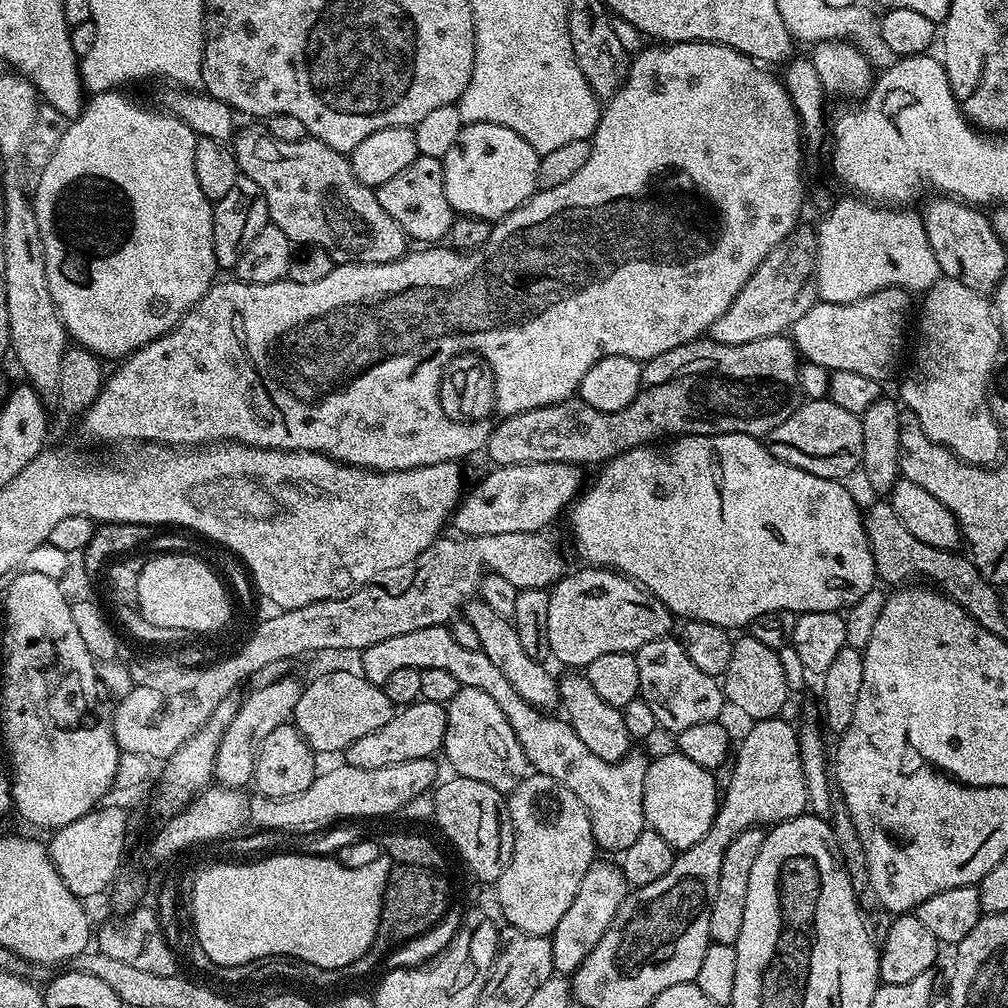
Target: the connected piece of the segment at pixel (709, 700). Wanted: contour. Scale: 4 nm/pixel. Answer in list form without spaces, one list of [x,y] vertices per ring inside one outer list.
[[[679,639],[646,642],[646,646],[642,646],[634,655],[638,662],[639,699],[650,706],[661,729],[669,728],[669,733],[675,734],[686,730],[686,726],[695,726],[697,722],[721,719],[720,711],[726,708],[721,681],[710,674],[702,674],[702,670],[690,662]]]

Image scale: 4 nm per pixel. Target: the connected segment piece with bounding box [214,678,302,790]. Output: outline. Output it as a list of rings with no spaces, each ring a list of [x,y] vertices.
[[[292,679],[270,682],[270,686],[262,686],[262,690],[251,690],[247,693],[248,697],[240,700],[234,722],[226,726],[226,734],[222,734],[222,742],[218,746],[214,777],[217,785],[244,790],[252,784],[254,766],[262,742],[266,742],[267,736],[273,730],[278,730],[278,726],[289,723],[292,720],[292,711],[298,706],[302,684],[301,681]]]

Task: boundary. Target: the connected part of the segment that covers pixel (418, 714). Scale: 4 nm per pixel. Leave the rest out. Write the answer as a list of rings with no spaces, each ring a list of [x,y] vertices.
[[[419,699],[413,704],[405,704],[399,710],[393,711],[390,722],[386,722],[386,726],[378,726],[378,730],[370,730],[370,734],[358,738],[358,742],[350,742],[350,746],[342,753],[342,760],[350,766],[358,766],[358,770],[378,770],[382,766],[398,766],[402,762],[414,762],[414,758],[435,757],[443,749],[445,738],[445,705]]]

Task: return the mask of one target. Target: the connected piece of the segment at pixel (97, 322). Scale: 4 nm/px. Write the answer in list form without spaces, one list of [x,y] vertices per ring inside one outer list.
[[[120,90],[98,92],[85,103],[80,116],[69,123],[66,133],[62,135],[58,148],[46,162],[45,168],[38,172],[40,181],[36,184],[36,192],[34,188],[38,234],[42,238],[46,282],[50,286],[50,298],[54,298],[54,306],[60,312],[69,337],[79,347],[90,350],[95,356],[101,358],[109,356],[112,362],[132,355],[139,348],[146,347],[150,341],[158,339],[159,336],[165,336],[209,292],[218,275],[212,233],[214,204],[206,198],[206,194],[202,194],[202,186],[198,186],[198,174],[194,174],[197,135],[177,115],[167,116],[164,112],[143,108],[142,105],[135,104],[130,97],[123,96],[122,93],[123,91]]]

